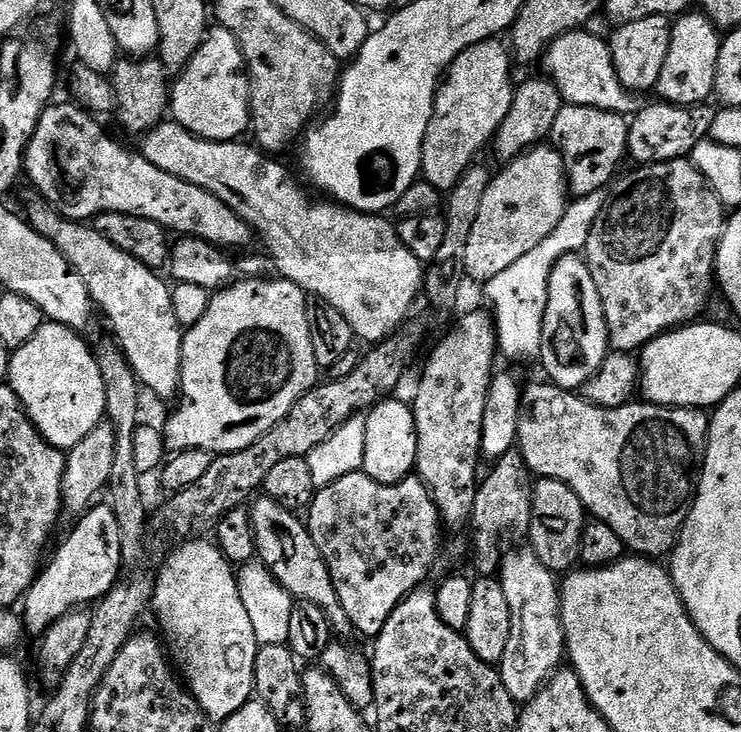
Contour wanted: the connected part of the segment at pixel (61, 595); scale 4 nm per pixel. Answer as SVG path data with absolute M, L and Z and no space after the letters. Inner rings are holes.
M99 504L89 508L77 519L80 521L69 536L68 542L57 552L52 565L49 568L47 565L38 577L38 587L34 592L36 608L44 612L48 622L61 620L68 612L95 605L103 600L121 579L124 546L120 515L112 504Z

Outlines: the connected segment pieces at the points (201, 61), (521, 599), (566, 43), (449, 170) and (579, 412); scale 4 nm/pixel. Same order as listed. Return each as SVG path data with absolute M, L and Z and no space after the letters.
M213 27L202 47L181 72L184 73L181 74L180 81L172 84L171 119L177 124L186 126L194 135L202 136L207 140L239 141L243 137L240 135L243 132L247 133L252 123L252 85L248 61L244 54L244 47L240 44L240 37L225 28Z
M535 551L532 552L518 553L505 564L502 575L504 589L514 601L514 612L518 617L520 656L511 657L512 673L506 676L510 694L518 702L533 700L541 688L561 671L563 664L560 663L566 660L568 647L568 639L564 637L564 619L561 616L561 581L557 573Z
M592 30L567 32L550 45L542 57L542 64L548 67L547 75L556 81L560 94L567 103L594 106L621 114L628 114L628 111L631 113L633 97L626 91L624 83L616 73L616 63L609 41L588 31Z
M499 39L483 40L458 54L446 73L446 79L440 85L436 94L436 109L428 127L428 134L424 139L423 179L429 180L435 188L451 190L465 176L469 168L477 163L480 151L491 145L496 138L496 132L502 126L506 114L510 114L510 106L514 102L517 85L512 84L512 68L514 57L507 43L499 44Z
M555 383L536 384L526 392L526 415L520 422L519 447L526 448L526 460L532 466L535 474L540 478L550 480L564 480L582 498L589 513L597 520L605 520L610 526L614 526L624 539L625 545L633 553L643 554L649 558L660 558L660 555L671 553L680 539L680 532L688 520L692 509L692 502L696 499L696 492L700 489L700 476L704 472L704 459L708 453L708 426L710 416L707 411L698 408L667 408L661 404L649 404L647 402L629 402L620 408L603 408L598 404L584 399L583 395L572 390L565 390Z

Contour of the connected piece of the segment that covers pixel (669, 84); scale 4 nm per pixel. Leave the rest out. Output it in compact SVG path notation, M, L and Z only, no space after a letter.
M689 10L679 17L672 26L670 54L666 56L666 66L662 66L660 80L655 91L660 92L659 99L670 104L702 104L713 99L716 91L716 75L718 74L718 56L722 32L718 25L703 11Z

